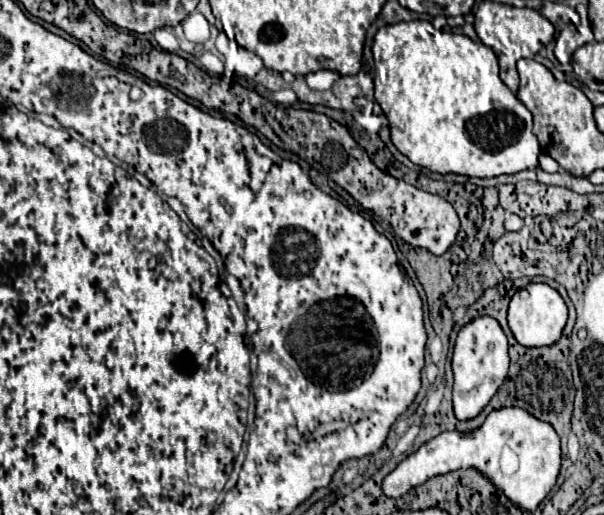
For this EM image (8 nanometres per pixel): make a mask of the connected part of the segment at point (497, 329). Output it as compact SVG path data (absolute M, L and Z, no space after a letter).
M482 315L472 319L458 331L452 355L452 371L454 413L458 419L472 419L488 405L508 373L508 339L496 319Z

